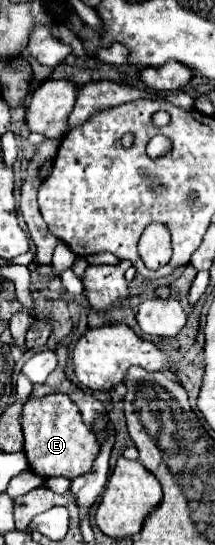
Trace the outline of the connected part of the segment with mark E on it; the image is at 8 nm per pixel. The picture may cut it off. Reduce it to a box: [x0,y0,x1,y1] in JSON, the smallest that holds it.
[21,393,101,481]

